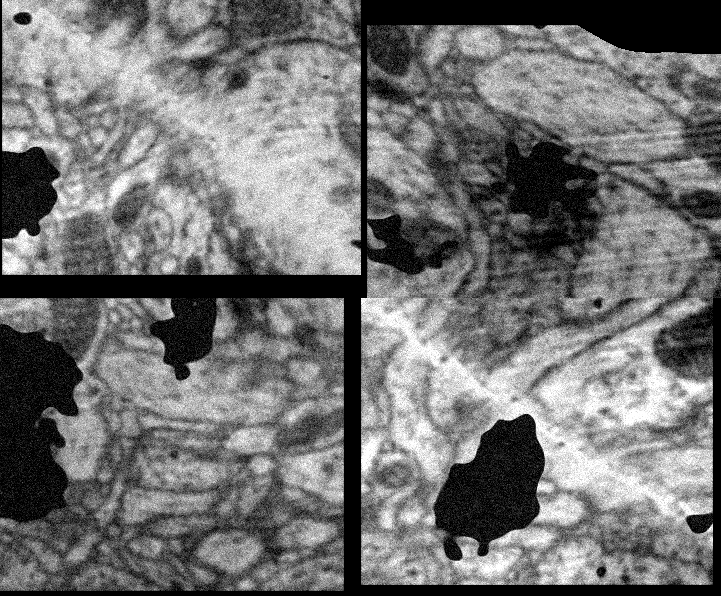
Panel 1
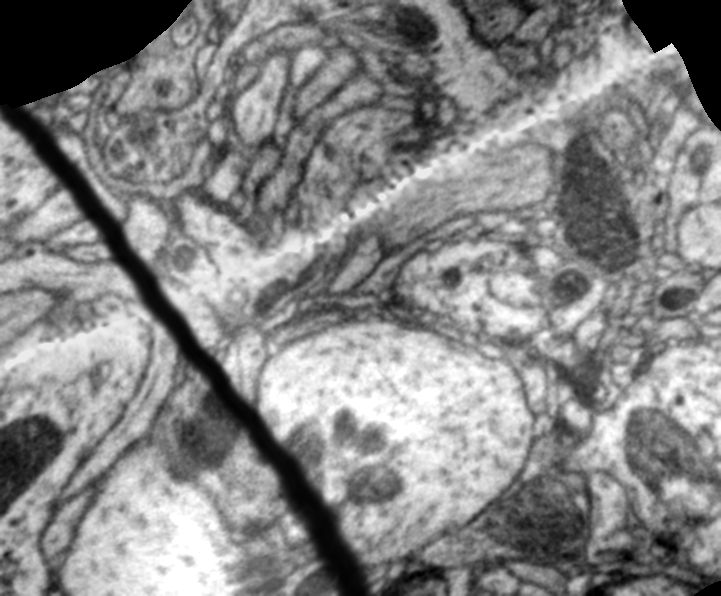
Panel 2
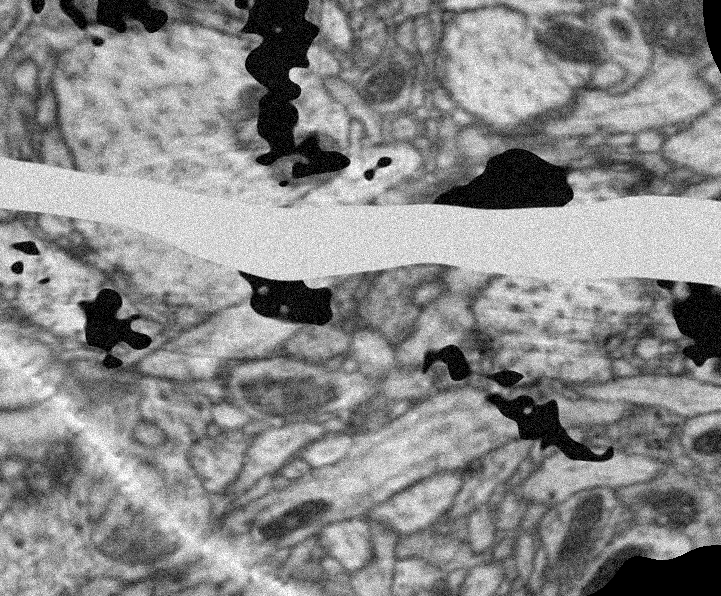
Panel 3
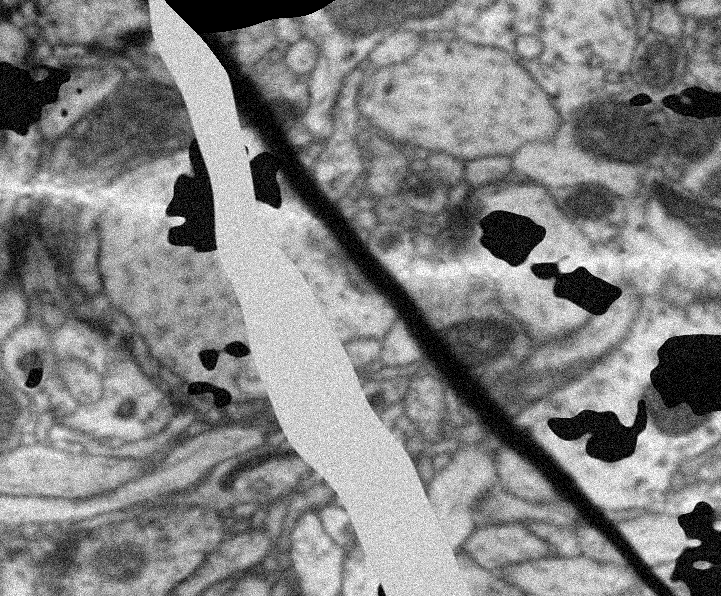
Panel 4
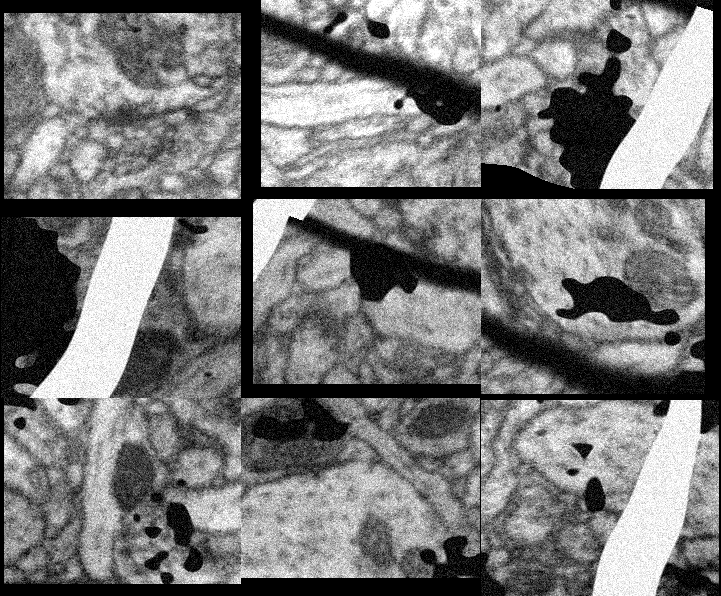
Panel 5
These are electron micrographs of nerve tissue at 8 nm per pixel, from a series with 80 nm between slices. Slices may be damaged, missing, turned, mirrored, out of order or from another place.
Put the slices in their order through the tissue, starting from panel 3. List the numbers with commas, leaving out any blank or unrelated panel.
3, 5, 4, 2, 1

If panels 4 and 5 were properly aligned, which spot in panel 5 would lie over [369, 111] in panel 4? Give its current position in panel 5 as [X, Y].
[537, 453]

